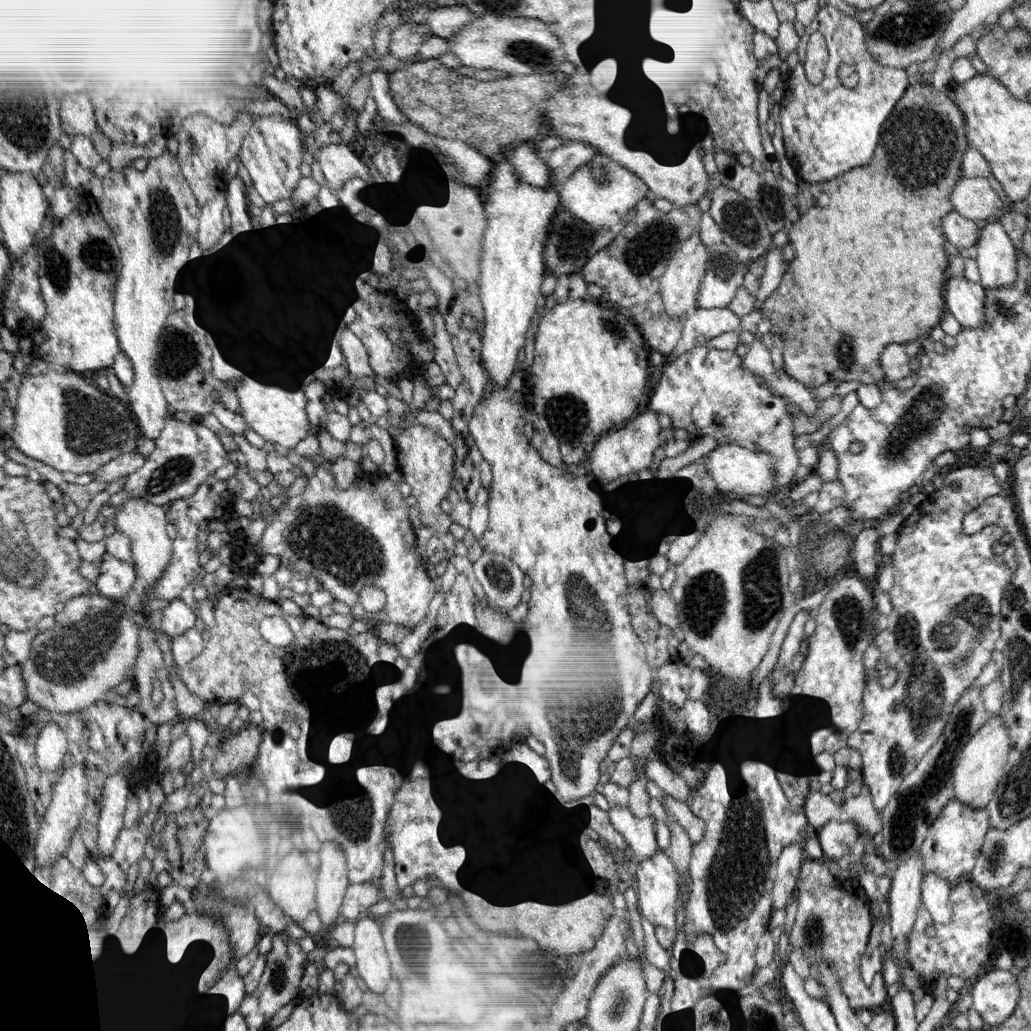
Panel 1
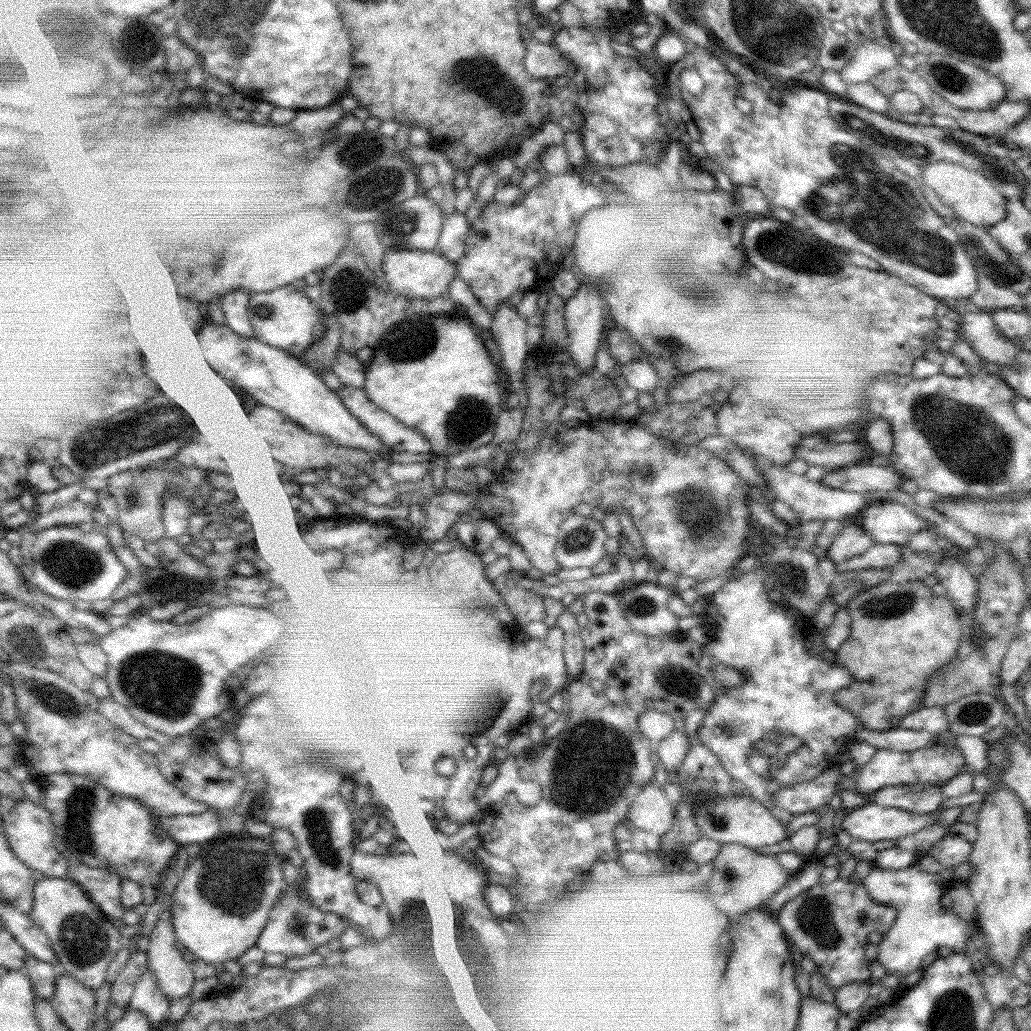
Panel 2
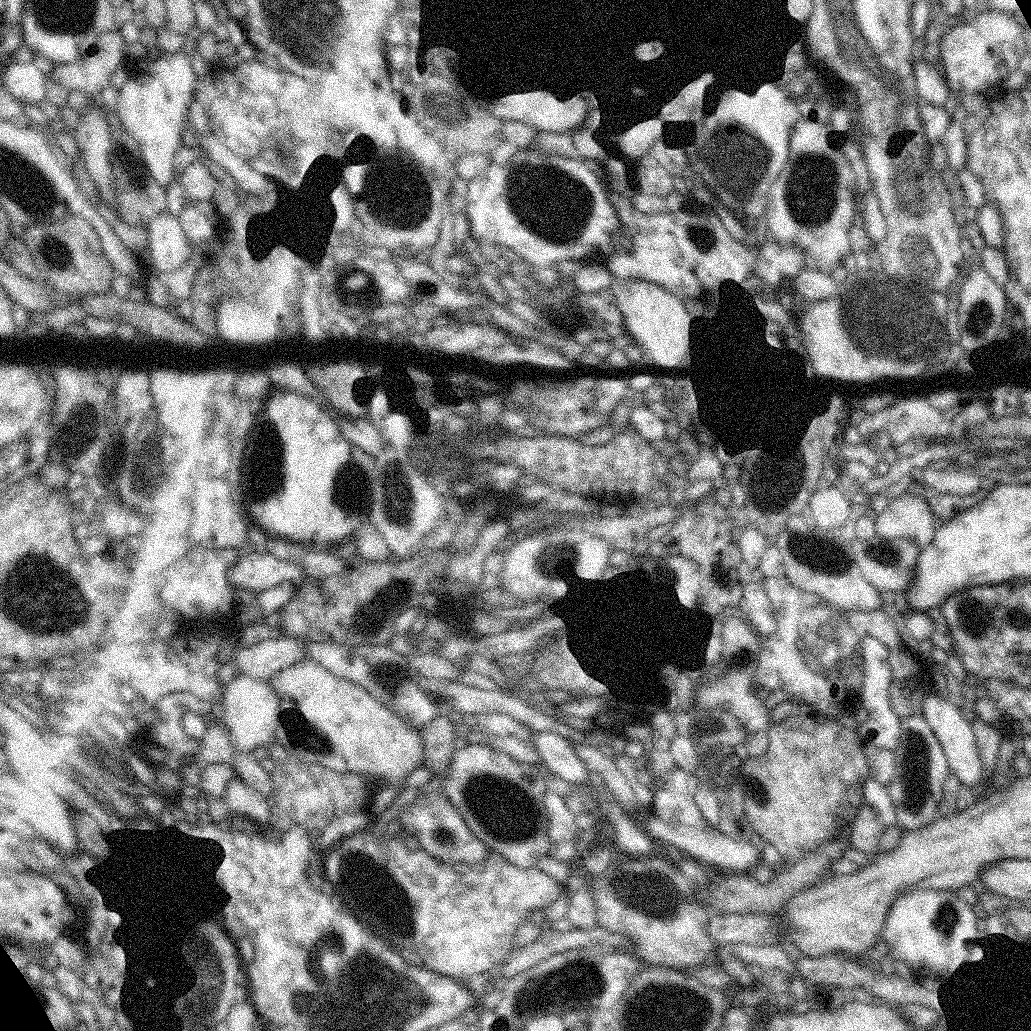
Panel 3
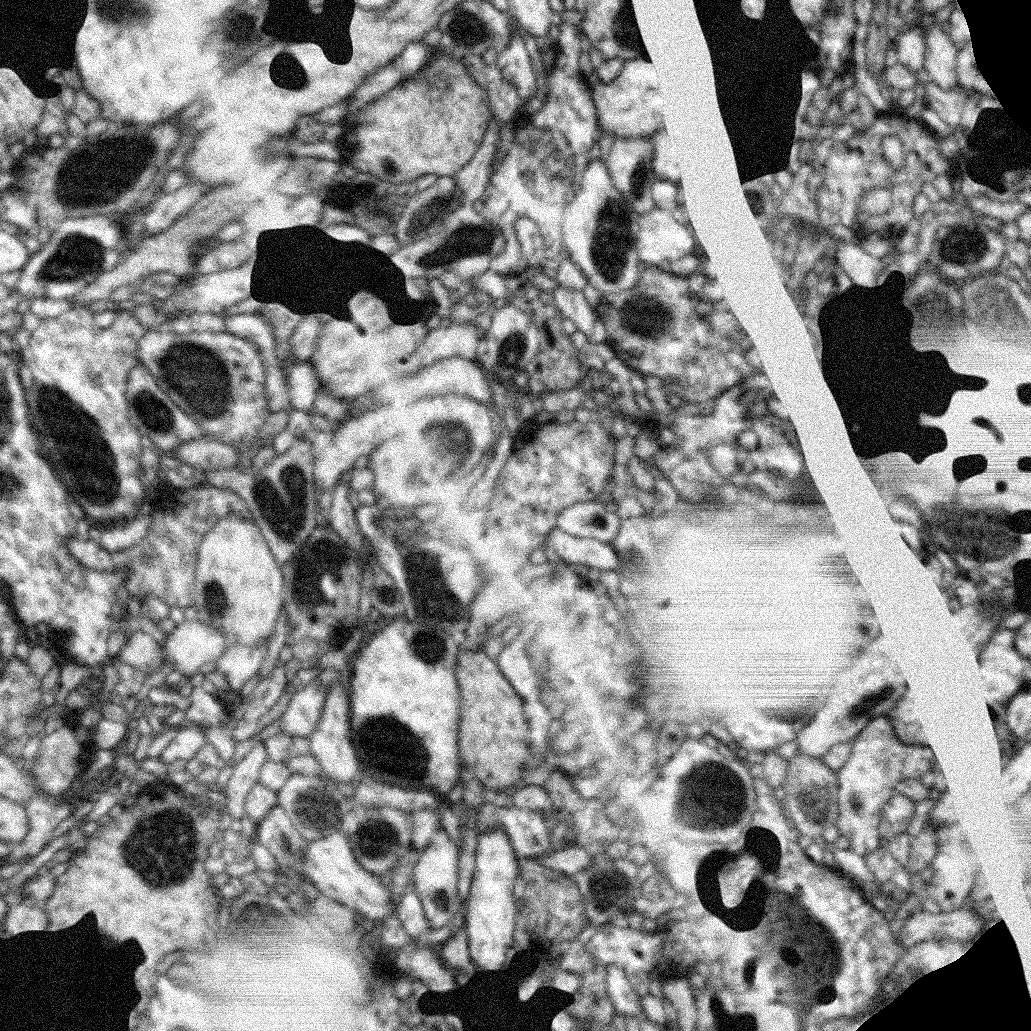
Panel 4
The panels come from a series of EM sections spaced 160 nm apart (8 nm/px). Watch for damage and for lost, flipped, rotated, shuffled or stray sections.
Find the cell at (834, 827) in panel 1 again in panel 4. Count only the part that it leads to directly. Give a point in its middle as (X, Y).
(6, 255)

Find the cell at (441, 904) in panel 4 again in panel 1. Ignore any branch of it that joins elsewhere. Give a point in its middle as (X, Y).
(600, 193)

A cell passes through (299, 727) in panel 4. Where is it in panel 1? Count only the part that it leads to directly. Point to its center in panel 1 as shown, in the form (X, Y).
(630, 450)

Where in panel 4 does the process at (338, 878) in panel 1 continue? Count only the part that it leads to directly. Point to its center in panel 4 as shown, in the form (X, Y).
(599, 226)

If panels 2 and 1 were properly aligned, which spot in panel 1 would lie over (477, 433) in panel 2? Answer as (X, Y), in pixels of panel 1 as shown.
(562, 430)

